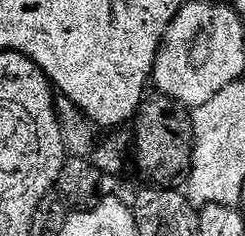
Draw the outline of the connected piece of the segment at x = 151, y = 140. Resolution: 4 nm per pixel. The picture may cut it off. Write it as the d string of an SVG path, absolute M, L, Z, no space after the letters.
M161 93L155 99L143 102L132 123L132 159L138 162L138 171L155 188L177 188L189 176L190 166L194 163L194 121L191 112L182 104Z

